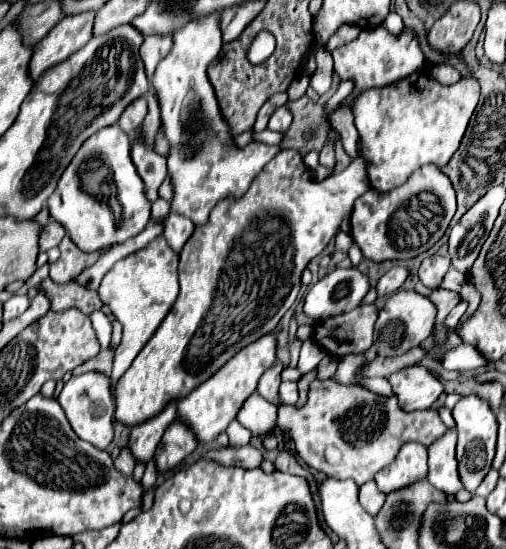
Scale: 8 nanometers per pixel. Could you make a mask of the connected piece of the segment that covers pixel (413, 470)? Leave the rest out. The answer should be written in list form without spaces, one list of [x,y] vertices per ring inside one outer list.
[[[410,442],[398,452],[396,460],[382,468],[376,474],[376,486],[380,492],[396,492],[414,484],[416,480],[424,480],[428,476],[428,450],[422,444]]]

